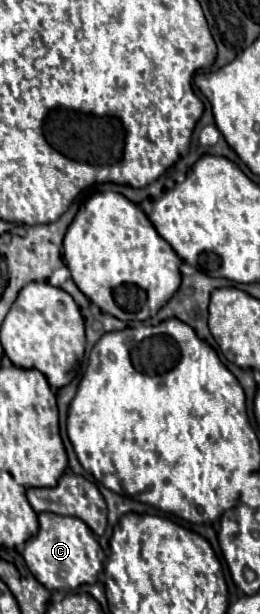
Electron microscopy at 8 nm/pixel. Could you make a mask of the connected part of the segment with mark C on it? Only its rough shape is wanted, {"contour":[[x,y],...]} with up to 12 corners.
{"contour":[[40,513],[24,549],[46,589],[96,583],[106,556],[76,517]]}

